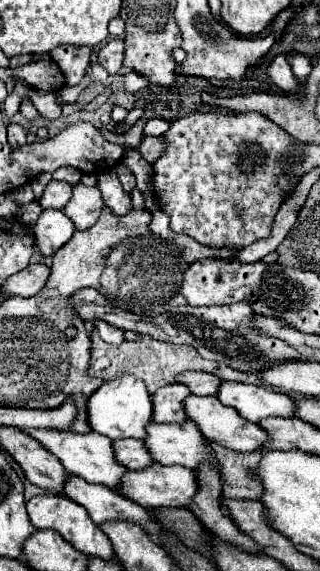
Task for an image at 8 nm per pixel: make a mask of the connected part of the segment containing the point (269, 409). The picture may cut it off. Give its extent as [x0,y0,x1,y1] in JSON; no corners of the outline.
[217,382,293,422]

